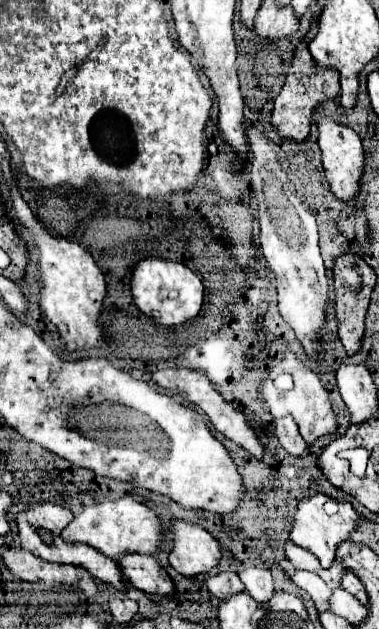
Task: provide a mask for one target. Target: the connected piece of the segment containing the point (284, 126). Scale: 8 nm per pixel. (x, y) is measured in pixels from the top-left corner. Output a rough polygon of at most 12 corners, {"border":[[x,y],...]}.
{"border":[[297,44],[271,122],[283,138],[305,140],[311,114],[339,92],[339,72]]}

